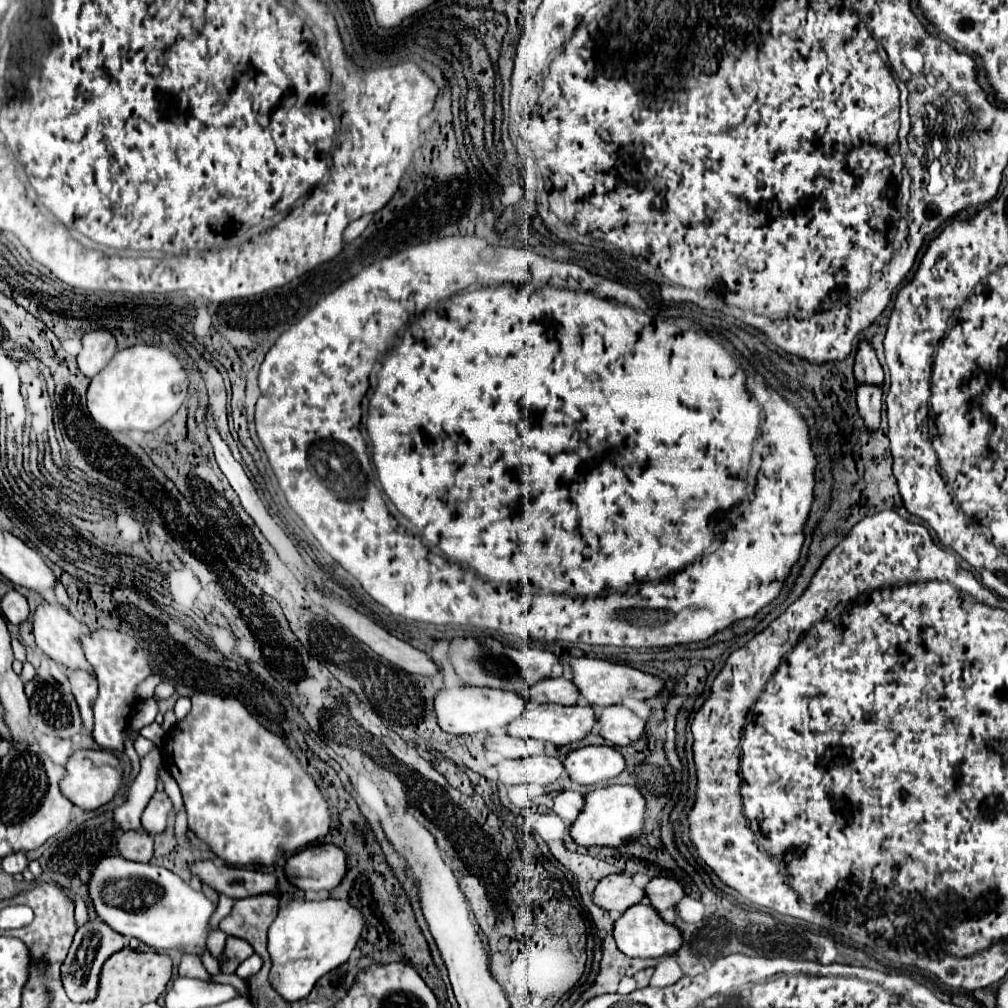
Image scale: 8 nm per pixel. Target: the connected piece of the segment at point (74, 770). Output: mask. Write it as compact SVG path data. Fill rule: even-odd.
M77 750L71 754L71 758L65 764L65 776L59 782L61 794L65 794L75 806L83 810L95 810L103 804L107 804L115 792L121 788L121 776L123 768L119 760L105 750Z

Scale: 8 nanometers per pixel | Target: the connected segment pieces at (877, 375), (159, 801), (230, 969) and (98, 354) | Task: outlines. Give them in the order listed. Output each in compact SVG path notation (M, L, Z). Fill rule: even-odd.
M861 342L855 358L855 380L857 384L883 386L883 370L869 342Z
M155 792L151 796L151 802L145 806L145 810L141 814L141 824L151 836L165 830L171 806L173 804L171 804L171 800L169 800L169 796L165 792Z
M229 936L225 942L225 952L223 952L223 960L219 958L219 968L223 974L233 974L237 970L237 966L249 958L253 954L253 948L241 940L241 938L233 938Z
M95 330L95 332L83 334L81 344L83 344L83 348L77 354L77 358L79 358L79 370L87 378L93 378L99 370L103 370L103 366L107 366L107 362L117 352L115 338L107 330Z

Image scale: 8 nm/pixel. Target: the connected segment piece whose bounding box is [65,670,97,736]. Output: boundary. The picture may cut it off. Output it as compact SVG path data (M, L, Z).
M65 670L65 672L67 672L69 682L73 686L73 696L79 704L83 726L85 726L87 734L91 736L91 732L93 732L93 704L97 698L97 680L81 670Z

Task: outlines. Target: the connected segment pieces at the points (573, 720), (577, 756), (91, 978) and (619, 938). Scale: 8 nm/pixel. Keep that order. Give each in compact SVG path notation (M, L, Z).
M537 704L537 706L527 706L527 710L515 720L505 726L505 732L509 736L519 736L519 738L533 738L541 742L551 742L555 746L565 746L565 744L575 744L581 738L585 738L593 726L595 726L595 710L589 706L559 706L559 704Z
M583 746L561 758L569 778L581 786L599 786L625 770L623 756L611 746Z
M99 918L89 920L83 928L79 928L77 934L75 934L75 940L73 940L73 944L69 948L69 954L67 954L65 962L63 962L63 970L61 970L61 980L63 980L67 996L73 1002L91 1002L91 1000L95 1000L97 988L99 988L101 966L105 964L105 960L111 954L123 950L125 946L127 946L125 936L117 934L109 926L103 926L103 922Z
M639 902L635 906L629 906L629 910L625 910L621 914L621 918L617 918L617 922L613 924L613 938L615 938L617 948L629 958L669 956L681 948L681 940L683 940L679 928L675 928L673 924L665 924L661 920L661 916L647 902Z

